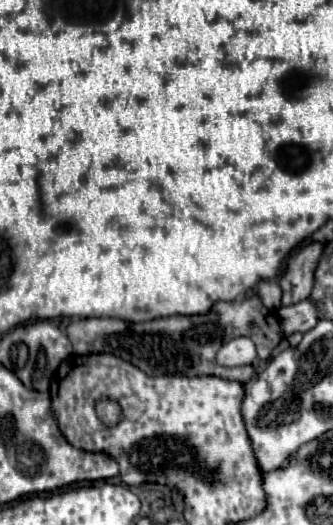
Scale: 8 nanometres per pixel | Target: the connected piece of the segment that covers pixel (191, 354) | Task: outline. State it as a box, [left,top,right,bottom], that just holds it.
[68,296,282,384]

